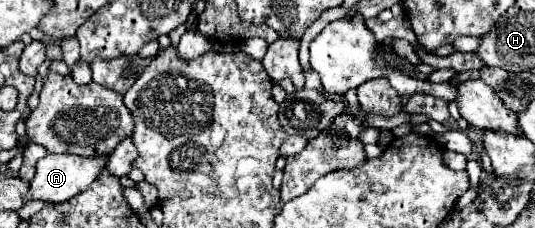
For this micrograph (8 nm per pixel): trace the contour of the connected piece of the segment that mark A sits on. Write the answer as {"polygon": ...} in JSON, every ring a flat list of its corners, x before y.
{"polygon":[[70,153,62,155,46,155,36,163,36,175,30,181,30,189,26,193,28,201,40,199,40,201,52,201,52,203,62,203,78,195,78,191,84,191,100,173,102,167,106,167,108,157,78,157]]}

